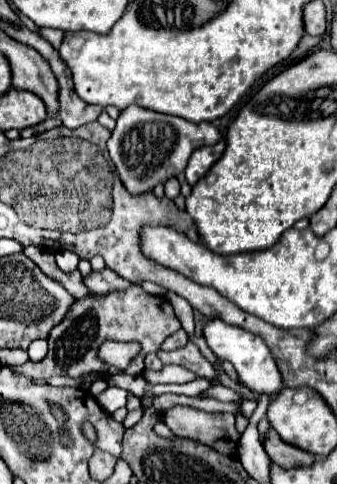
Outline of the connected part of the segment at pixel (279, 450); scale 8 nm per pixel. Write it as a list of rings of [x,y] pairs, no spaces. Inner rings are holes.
[[[269,428],[263,436],[261,436],[261,444],[267,452],[267,456],[271,458],[273,464],[281,466],[281,468],[297,468],[297,466],[309,466],[313,462],[313,456],[295,448],[295,446],[289,446],[287,442],[283,442],[279,438],[279,434],[275,434],[273,428]]]

